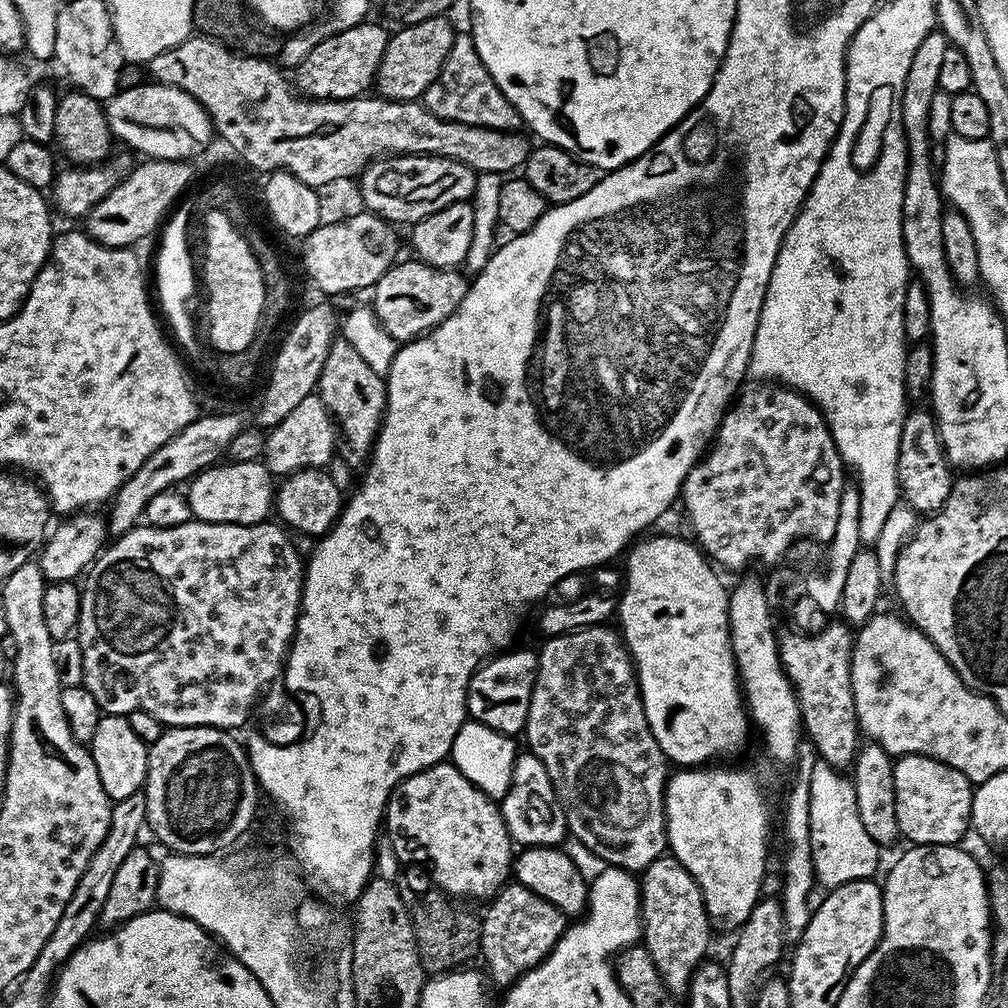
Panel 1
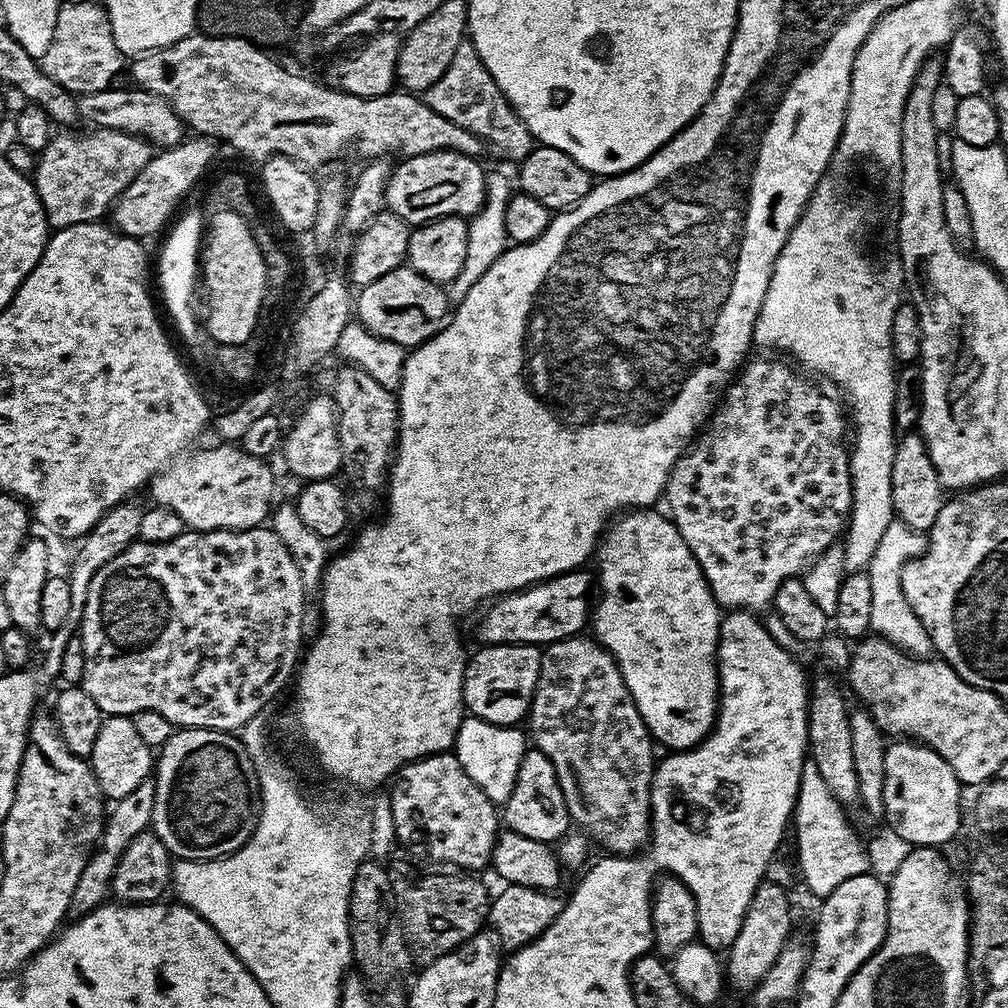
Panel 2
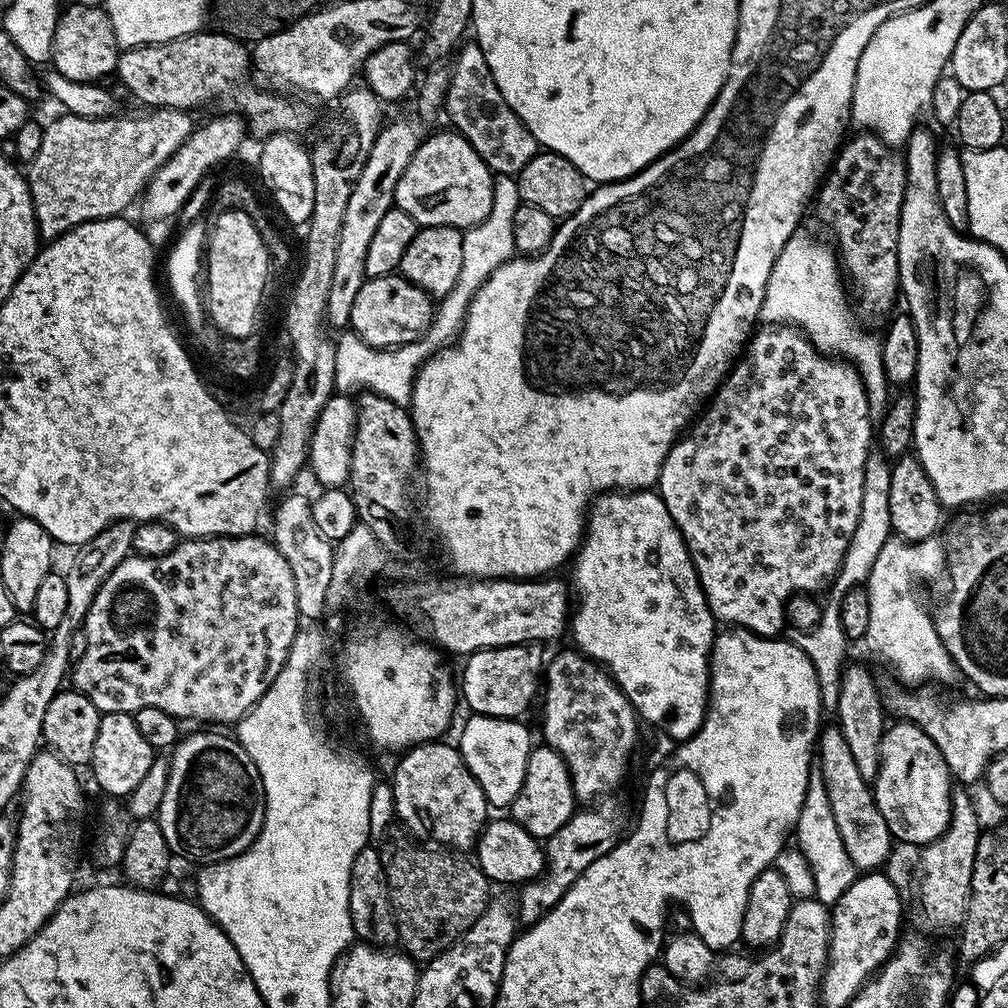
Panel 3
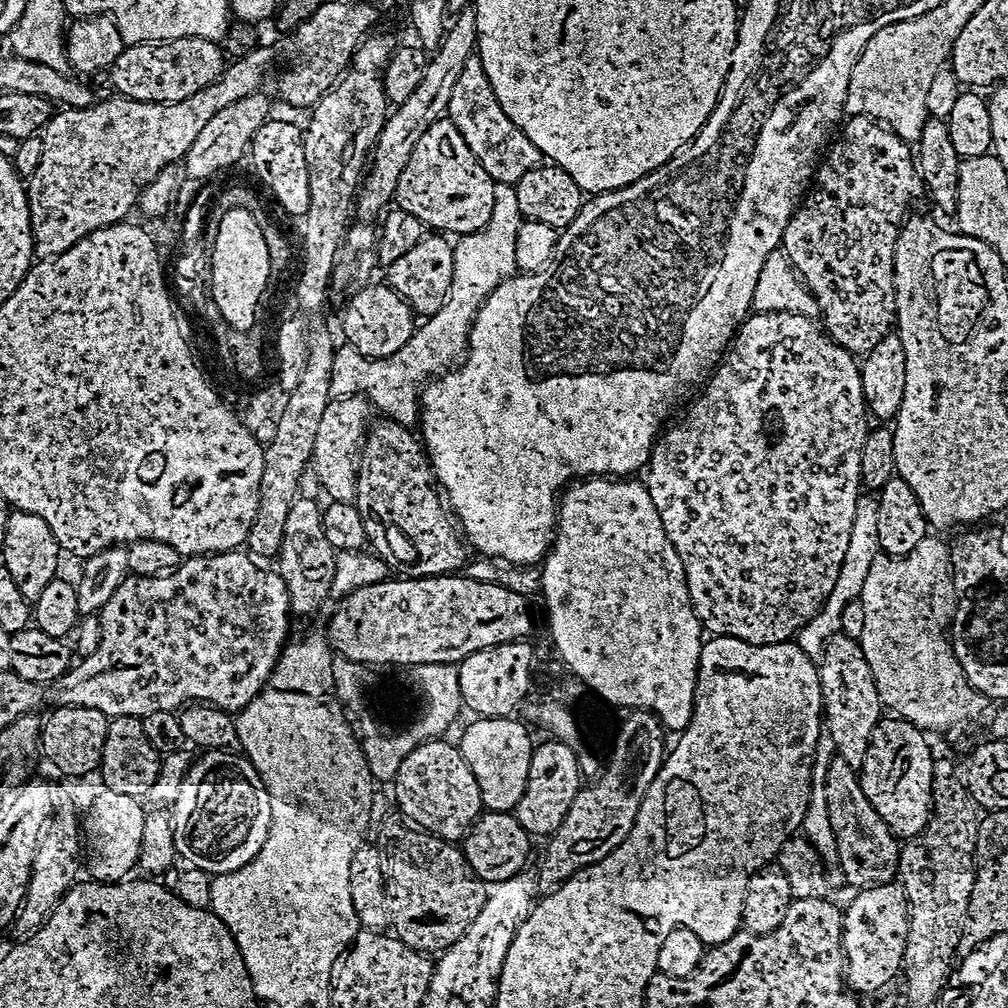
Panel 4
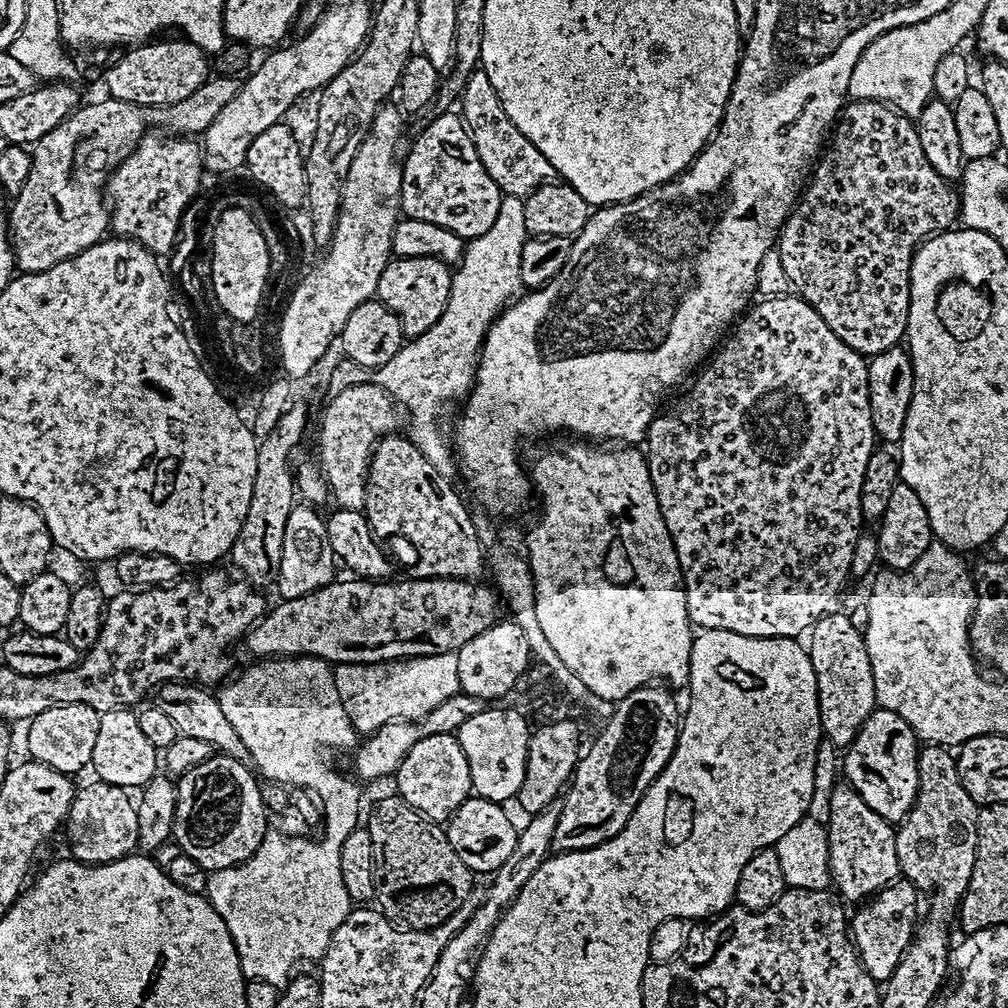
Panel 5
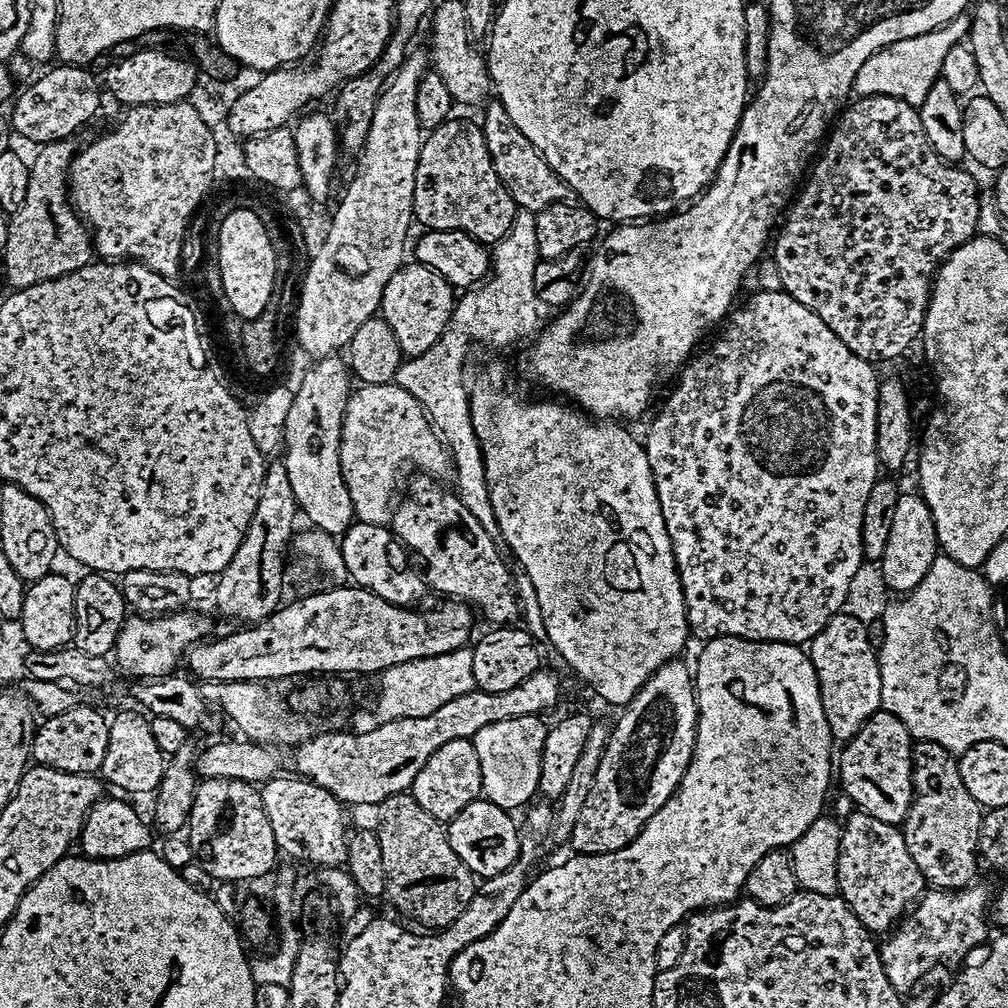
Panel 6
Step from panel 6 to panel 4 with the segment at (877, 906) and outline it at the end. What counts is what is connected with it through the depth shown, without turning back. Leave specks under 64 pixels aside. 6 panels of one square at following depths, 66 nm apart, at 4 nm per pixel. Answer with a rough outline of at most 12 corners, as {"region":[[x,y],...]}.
{"region":[[835,755],[824,790],[835,863],[856,890],[889,883],[901,845]]}

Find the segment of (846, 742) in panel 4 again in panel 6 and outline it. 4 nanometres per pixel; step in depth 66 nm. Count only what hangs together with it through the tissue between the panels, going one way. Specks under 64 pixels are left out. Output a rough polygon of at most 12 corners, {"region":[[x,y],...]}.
{"region":[[858,617],[807,645],[822,710],[847,742],[881,711],[880,661]]}

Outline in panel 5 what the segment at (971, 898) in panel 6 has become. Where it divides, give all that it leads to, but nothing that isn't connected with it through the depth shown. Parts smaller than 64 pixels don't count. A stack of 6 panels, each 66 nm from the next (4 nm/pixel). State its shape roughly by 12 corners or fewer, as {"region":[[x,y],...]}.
{"region":[[890,884],[851,917],[877,982],[892,977],[918,924],[911,884]]}

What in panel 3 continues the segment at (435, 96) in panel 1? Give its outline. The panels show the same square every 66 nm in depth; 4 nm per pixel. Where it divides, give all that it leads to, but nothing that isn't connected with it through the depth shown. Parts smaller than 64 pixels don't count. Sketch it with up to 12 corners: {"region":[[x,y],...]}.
{"region":[[461,43],[443,105],[493,173],[515,177],[534,134],[479,44]]}

